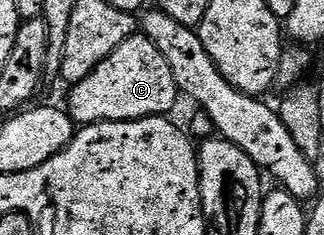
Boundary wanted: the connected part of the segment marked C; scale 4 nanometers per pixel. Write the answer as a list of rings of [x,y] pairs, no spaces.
[[[142,35],[125,39],[105,63],[101,63],[81,83],[70,86],[65,108],[76,126],[95,125],[98,121],[136,121],[142,117],[170,114],[175,100],[180,100],[179,84],[173,79],[165,55]]]

